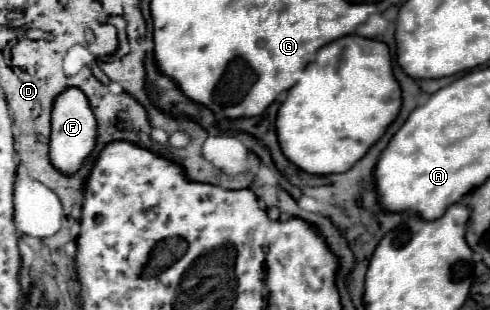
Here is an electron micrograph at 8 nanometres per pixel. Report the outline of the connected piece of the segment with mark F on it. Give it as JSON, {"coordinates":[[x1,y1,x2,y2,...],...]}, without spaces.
{"coordinates":[[68,88,54,100,54,108,52,108,50,164,58,172,72,176,84,166,84,162,90,156,90,152,94,150,94,146,96,146,96,118,88,106,88,100,86,100,84,92,80,92,78,88]]}

